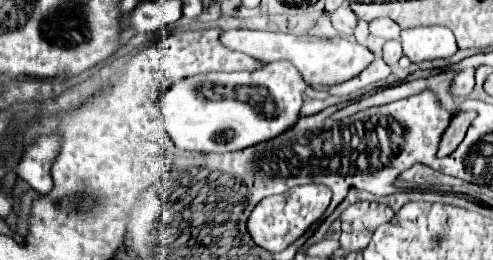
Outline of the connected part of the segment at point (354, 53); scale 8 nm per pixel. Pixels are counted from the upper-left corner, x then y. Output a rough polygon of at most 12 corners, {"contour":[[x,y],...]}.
{"contour":[[227,30],[221,42],[261,66],[289,60],[311,88],[361,74],[375,58],[345,38]]}

